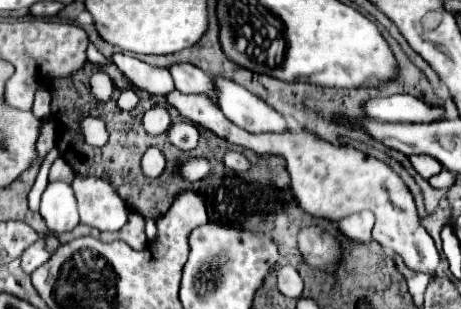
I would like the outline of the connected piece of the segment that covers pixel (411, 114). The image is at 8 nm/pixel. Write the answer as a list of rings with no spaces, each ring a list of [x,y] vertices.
[[[393,95],[387,99],[371,99],[363,105],[365,115],[387,123],[429,123],[443,115],[443,109],[429,107],[413,95]]]

